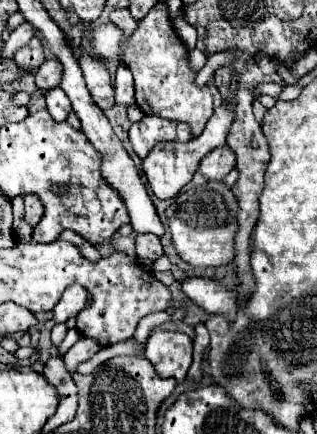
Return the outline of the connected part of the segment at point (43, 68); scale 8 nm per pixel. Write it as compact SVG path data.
M48 59L44 61L38 69L36 69L36 85L44 91L58 87L60 83L60 63L56 63L56 59Z

